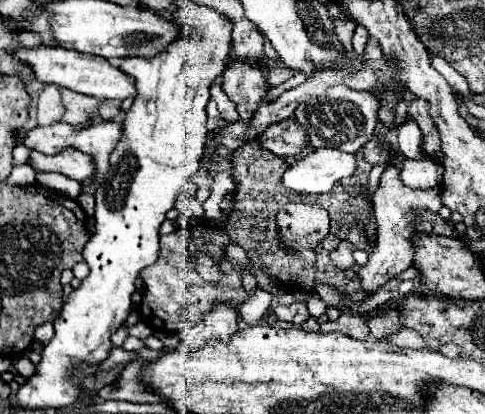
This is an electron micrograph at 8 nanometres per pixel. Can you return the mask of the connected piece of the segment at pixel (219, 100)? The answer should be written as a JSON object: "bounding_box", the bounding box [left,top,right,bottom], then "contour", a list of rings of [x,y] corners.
{"bounding_box":[210,81,240,122],"contour":[[[213,81],[210,87],[211,99],[217,103],[221,117],[228,122],[236,122],[240,119],[237,114],[236,104],[224,93],[221,86]]]}

